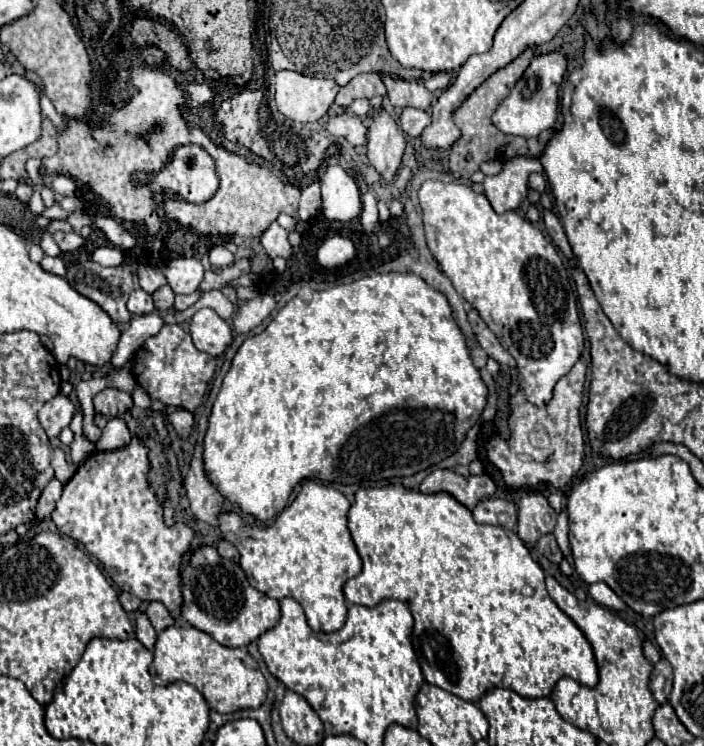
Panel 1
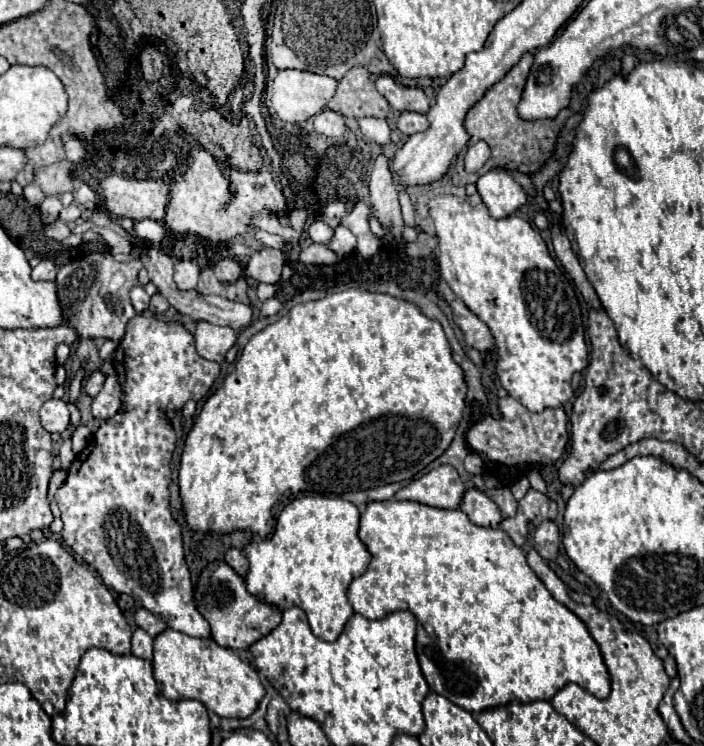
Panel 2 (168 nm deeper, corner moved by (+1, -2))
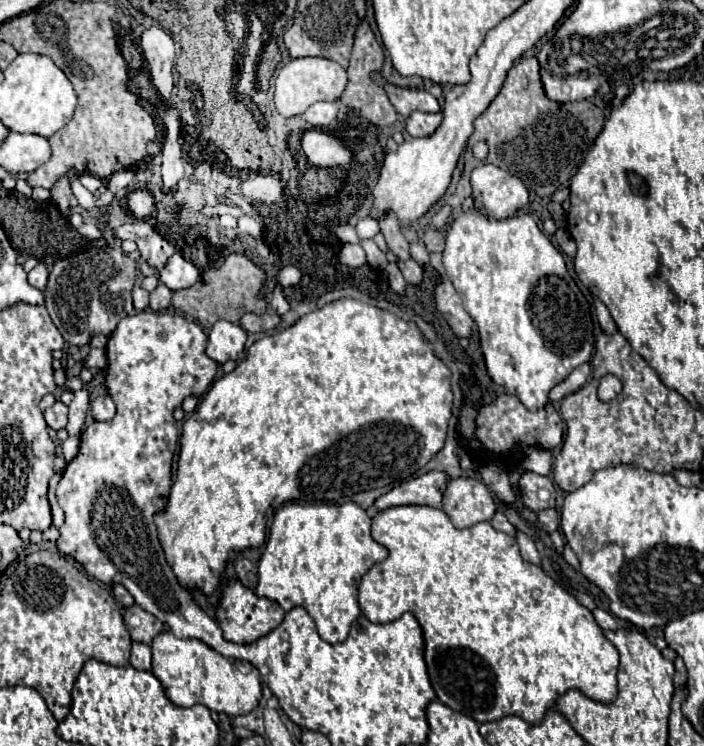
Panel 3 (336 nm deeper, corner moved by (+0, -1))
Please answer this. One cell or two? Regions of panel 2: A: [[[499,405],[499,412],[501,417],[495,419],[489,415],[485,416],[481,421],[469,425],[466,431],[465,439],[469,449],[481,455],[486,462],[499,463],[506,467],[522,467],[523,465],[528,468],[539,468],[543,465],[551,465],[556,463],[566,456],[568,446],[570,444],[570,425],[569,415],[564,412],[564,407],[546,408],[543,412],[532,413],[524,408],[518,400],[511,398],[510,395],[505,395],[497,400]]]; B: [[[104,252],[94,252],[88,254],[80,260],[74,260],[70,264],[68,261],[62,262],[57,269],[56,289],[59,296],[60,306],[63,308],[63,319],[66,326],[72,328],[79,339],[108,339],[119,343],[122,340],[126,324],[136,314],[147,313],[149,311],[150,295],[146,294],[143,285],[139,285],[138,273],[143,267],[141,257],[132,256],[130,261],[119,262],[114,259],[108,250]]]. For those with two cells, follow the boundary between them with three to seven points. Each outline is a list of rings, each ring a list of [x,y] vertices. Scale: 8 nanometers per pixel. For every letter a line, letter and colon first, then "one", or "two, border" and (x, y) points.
A: one
B: two, border (138, 284), (128, 292), (131, 306), (137, 313)

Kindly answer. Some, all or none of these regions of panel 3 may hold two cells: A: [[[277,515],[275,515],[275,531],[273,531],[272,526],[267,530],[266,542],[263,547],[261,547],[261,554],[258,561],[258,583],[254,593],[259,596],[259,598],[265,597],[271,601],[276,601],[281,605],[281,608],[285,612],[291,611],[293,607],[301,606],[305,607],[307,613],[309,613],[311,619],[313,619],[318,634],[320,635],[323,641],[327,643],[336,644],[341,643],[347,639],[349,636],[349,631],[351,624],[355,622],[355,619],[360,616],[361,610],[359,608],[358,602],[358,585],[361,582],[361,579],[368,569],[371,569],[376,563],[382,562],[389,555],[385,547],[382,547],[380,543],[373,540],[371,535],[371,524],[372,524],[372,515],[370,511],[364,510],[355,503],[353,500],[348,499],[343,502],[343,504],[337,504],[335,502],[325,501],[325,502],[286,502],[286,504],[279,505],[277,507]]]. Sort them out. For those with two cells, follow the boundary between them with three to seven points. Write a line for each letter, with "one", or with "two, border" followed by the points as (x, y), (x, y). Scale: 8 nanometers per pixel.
A: one

